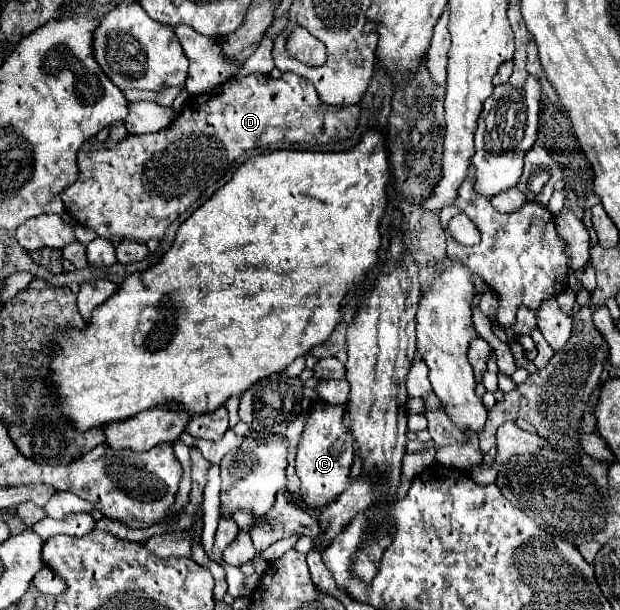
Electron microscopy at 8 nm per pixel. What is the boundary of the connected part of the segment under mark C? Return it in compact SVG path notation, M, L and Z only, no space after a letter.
M318 402L312 406L306 422L306 430L296 452L296 476L300 478L298 494L286 490L292 504L312 512L334 502L350 484L350 466L354 462L354 440L344 428L344 406Z

